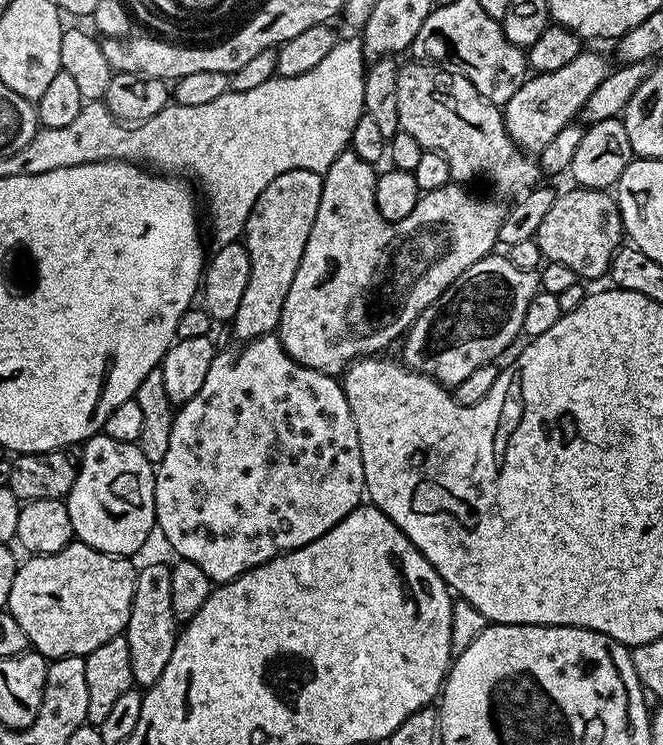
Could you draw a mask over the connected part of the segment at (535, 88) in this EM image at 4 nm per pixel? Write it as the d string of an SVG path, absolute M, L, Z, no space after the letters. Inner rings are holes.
M581 50L574 62L561 66L559 70L529 75L518 94L514 94L514 98L510 98L510 102L502 108L504 125L517 148L528 154L542 151L546 142L551 142L554 134L558 134L558 130L562 130L579 117L580 109L584 107L590 94L598 90L598 82L602 82L602 78L606 78L609 71L610 65L606 57L599 56L596 52Z

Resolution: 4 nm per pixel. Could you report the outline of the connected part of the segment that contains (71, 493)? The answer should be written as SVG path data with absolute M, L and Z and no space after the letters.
M97 434L84 441L82 445L82 451L80 460L78 456L78 467L76 469L76 481L72 489L68 491L66 497L66 503L68 505L68 513L70 514L70 522L72 523L72 535L79 543L90 546L94 550L99 552L105 552L111 556L123 556L125 558L135 557L135 552L143 546L148 540L148 535L154 532L157 527L156 523L156 473L154 471L154 465L148 461L146 454L142 454L139 443L127 444L126 442L118 442L114 438L105 436L103 434Z

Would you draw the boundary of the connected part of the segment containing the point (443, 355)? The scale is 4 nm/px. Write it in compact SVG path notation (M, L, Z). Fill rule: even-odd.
M489 254L474 262L474 266L466 269L433 304L422 310L422 314L412 323L402 340L404 367L430 376L439 384L455 386L474 370L478 370L478 366L486 366L500 358L496 356L502 355L515 342L516 336L521 335L520 327L522 318L526 318L526 306L530 306L530 298L541 291L540 274L539 271L518 270L518 266L514 266L507 255L496 255Z

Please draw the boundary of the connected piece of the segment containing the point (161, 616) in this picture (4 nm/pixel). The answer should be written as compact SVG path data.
M148 564L136 573L134 582L134 598L130 606L128 627L123 636L130 646L130 670L135 687L147 690L162 678L162 670L166 670L166 662L170 662L170 654L176 649L178 621L174 614L174 606L170 602L171 567L164 564Z

